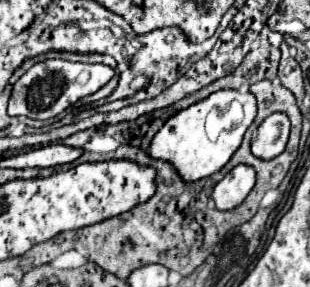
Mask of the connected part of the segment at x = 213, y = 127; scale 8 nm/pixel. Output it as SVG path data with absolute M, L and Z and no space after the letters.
M218 90L208 98L176 112L162 130L154 136L150 156L170 162L186 182L212 176L228 164L234 152L240 148L246 128L256 116L256 98L252 92L242 90Z

